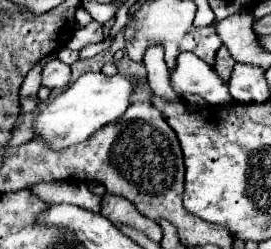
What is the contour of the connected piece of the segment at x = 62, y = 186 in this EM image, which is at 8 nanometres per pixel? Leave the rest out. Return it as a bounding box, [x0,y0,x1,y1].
[29,182,99,212]

